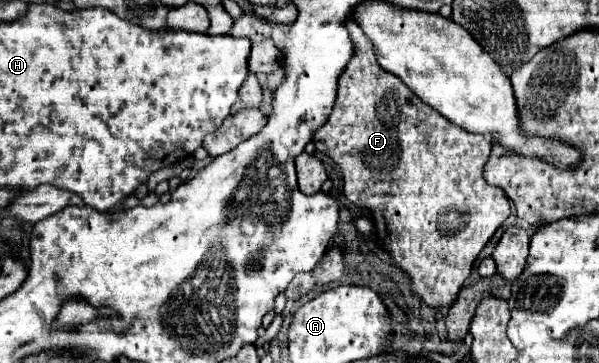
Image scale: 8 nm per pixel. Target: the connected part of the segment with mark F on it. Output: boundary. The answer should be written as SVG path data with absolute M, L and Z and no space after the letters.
M346 22L356 52L340 76L338 100L330 120L314 134L316 150L328 154L342 170L344 196L356 206L372 212L374 226L388 238L386 250L410 276L414 294L432 308L448 308L464 280L470 276L472 264L492 234L510 216L510 200L506 194L484 180L484 164L490 158L490 140L478 134L468 134L460 126L442 118L426 106L400 78L382 70L374 58L370 38L362 34L358 22Z

